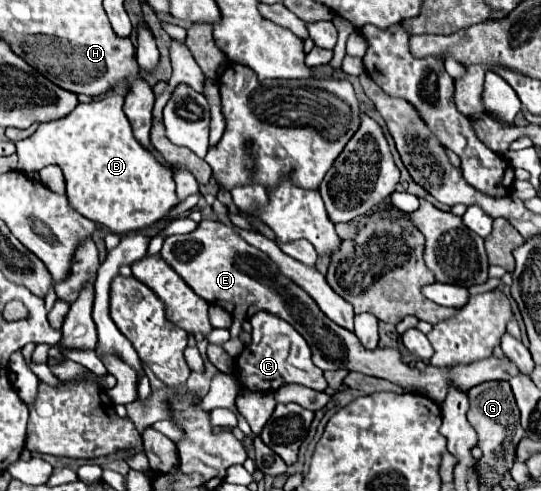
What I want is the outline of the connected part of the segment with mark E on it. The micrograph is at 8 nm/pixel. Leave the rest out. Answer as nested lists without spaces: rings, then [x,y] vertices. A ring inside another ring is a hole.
[[[201,221],[199,227],[187,235],[171,235],[165,237],[163,249],[159,253],[179,275],[181,279],[205,301],[219,305],[227,309],[233,315],[231,325],[231,339],[239,337],[241,323],[247,321],[257,311],[269,311],[287,323],[291,323],[309,343],[313,353],[313,363],[327,369],[347,369],[357,371],[363,375],[373,375],[387,379],[401,387],[415,387],[423,389],[427,397],[433,401],[443,401],[447,395],[449,383],[453,383],[459,389],[471,389],[479,383],[493,381],[493,379],[505,379],[509,381],[519,371],[509,359],[495,359],[489,357],[485,361],[475,361],[469,365],[455,365],[449,369],[437,369],[427,365],[427,369],[411,369],[401,361],[401,353],[397,349],[373,349],[367,351],[355,337],[353,331],[341,329],[337,323],[333,323],[319,307],[317,303],[291,279],[279,273],[275,263],[261,253],[259,249],[251,247],[247,241],[243,241],[231,227],[221,225],[221,221]]]

